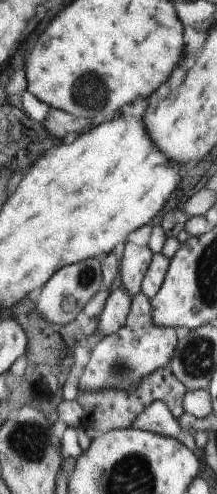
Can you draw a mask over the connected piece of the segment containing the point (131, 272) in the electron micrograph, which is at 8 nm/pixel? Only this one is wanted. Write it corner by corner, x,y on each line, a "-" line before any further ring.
128,242
120,263
121,287
133,297
143,291
143,281
150,269
155,253
146,246

